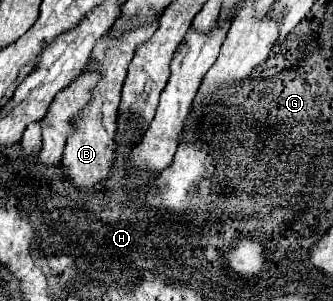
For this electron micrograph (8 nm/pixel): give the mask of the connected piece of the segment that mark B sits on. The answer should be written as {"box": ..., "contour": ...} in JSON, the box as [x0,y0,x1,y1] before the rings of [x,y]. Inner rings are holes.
{"box":[63,20,159,188],"contour":[[[153,20],[151,24],[143,24],[135,30],[121,32],[119,36],[115,36],[115,34],[111,34],[111,30],[107,30],[99,38],[99,44],[95,44],[89,62],[93,60],[99,66],[101,80],[93,88],[89,104],[77,116],[71,118],[73,132],[69,134],[65,150],[63,150],[63,168],[77,186],[93,188],[97,182],[107,178],[107,174],[113,166],[113,156],[115,156],[115,142],[113,142],[115,120],[117,120],[117,106],[121,100],[121,86],[123,86],[125,74],[127,74],[127,64],[131,62],[135,48],[139,44],[143,44],[145,40],[149,40],[155,34],[157,26],[159,26],[159,20]]]}

